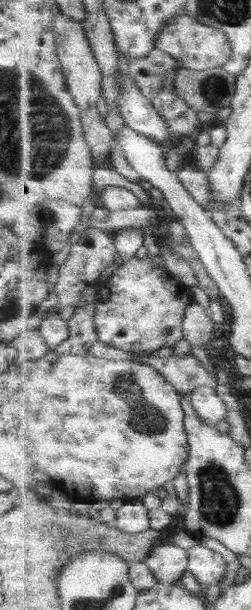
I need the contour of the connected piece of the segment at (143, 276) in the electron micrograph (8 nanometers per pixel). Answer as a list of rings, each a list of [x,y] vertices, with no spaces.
[[[144,257],[144,259],[140,260],[140,258],[132,258],[131,260],[128,260],[128,262],[122,264],[121,268],[118,268],[116,272],[114,272],[114,275],[112,277],[104,282],[101,286],[97,288],[98,292],[98,300],[95,302],[97,304],[96,308],[96,316],[95,316],[95,322],[96,329],[98,332],[98,340],[101,343],[104,343],[106,345],[109,345],[110,347],[114,347],[116,349],[120,349],[122,351],[128,351],[128,352],[140,352],[140,351],[155,351],[160,350],[160,348],[168,348],[168,347],[175,347],[180,340],[183,338],[183,320],[184,320],[184,313],[186,313],[186,308],[188,308],[188,305],[192,303],[192,292],[190,292],[190,288],[184,286],[184,284],[180,284],[178,280],[175,280],[171,277],[166,270],[161,270],[150,260],[149,257]]]

